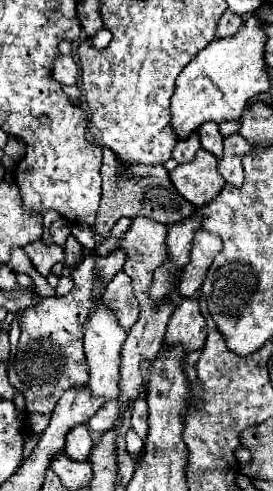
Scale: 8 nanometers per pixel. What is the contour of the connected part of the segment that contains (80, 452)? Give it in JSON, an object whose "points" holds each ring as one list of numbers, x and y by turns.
{"points":[[78,425,66,435,66,455,74,461,88,461,92,453,92,437,88,425]]}

